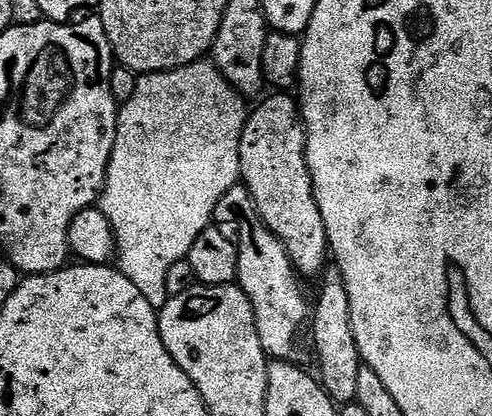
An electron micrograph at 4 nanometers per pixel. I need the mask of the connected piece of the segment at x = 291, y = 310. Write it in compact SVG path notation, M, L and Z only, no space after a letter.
M239 182L224 197L220 197L220 205L216 205L214 223L229 233L234 244L238 246L238 278L237 286L252 301L252 313L256 317L256 333L260 337L260 345L267 356L274 361L286 361L291 358L294 346L298 343L298 334L307 326L311 318L312 307L306 304L306 291L302 288L303 280L294 263L288 257L284 245L264 225L256 205L252 201L252 193L248 193L245 183Z

